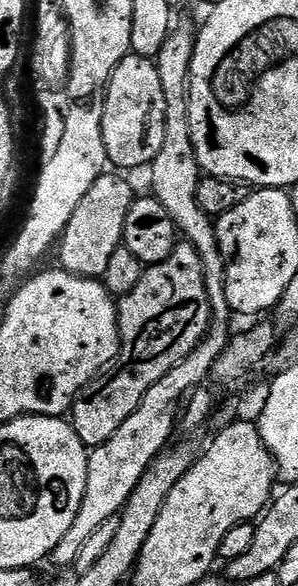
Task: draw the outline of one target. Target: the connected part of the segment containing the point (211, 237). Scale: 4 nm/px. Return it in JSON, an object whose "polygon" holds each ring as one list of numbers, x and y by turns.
{"polygon":[[175,24,157,55,160,83,164,87,164,144,160,146,156,159,150,162,148,172,150,181,154,184,153,196,158,198,164,211,172,215,175,229,192,247,196,247,200,255,200,263,204,267,204,283,210,300,210,326,202,336,202,342,185,359,176,363,176,367,172,367,172,371,164,375,164,379,148,387,148,395,144,395,140,407,136,407,136,411,132,411,132,415,128,415,128,419,120,423,116,435,89,450,88,483,84,483,84,499,80,499,80,511,76,511,72,527,68,527,64,539,56,543,48,558,49,564,54,564,58,569,69,570,73,567,84,543,88,543,88,538,95,531,100,531,102,524,115,520,121,513,132,491,136,491,136,483,140,483,146,468,171,444,170,436,173,435,174,428,180,425,180,406,205,382,202,381,205,377,209,378,213,374,214,365,226,350,226,344,232,336,232,314,226,294,226,264,218,246,215,222,198,206,196,199,200,170,188,127,190,68,195,40,195,26]]}

